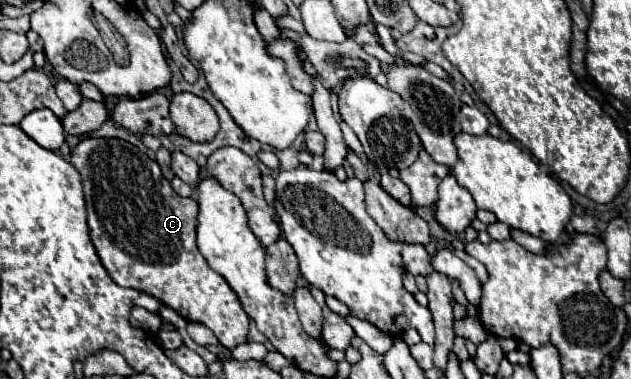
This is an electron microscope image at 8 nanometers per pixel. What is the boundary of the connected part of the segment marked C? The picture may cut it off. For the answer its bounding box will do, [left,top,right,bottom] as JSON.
[70,137,250,349]

